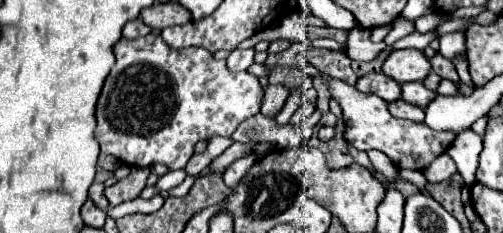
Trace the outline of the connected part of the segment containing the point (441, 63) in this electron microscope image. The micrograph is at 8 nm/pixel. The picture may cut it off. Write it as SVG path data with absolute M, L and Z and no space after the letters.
M437 52L429 62L431 62L431 66L433 66L433 72L437 72L441 78L449 78L449 80L453 80L455 84L459 82L459 78L457 78L457 70L455 70L455 66L453 66L451 60L443 58L443 56Z

